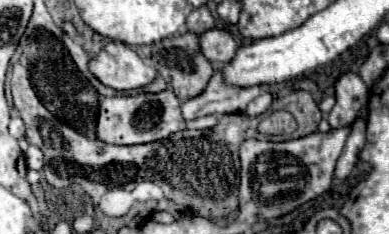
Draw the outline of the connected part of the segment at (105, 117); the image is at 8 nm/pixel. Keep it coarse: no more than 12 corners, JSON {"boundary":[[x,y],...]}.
{"boundary":[[119,95],[99,101],[97,139],[161,141],[185,129],[179,97]]}

